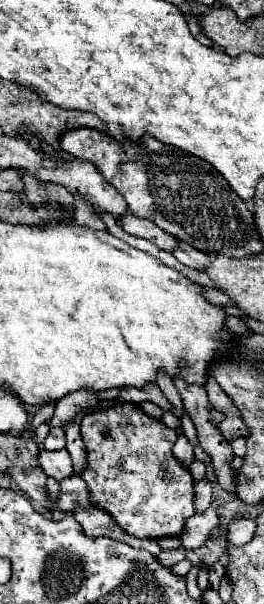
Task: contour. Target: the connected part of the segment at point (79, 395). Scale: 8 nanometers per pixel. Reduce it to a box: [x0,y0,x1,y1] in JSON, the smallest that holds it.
[49,390,99,426]

